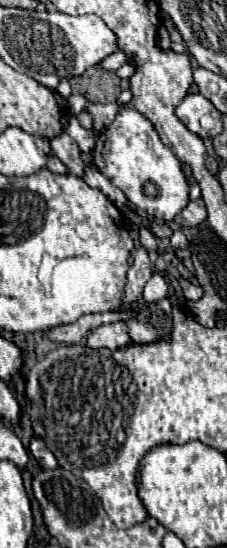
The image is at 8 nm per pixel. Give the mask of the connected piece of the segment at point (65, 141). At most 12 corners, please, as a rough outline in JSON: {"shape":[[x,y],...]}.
{"shape":[[67,133],[51,139],[53,155],[83,175],[81,151]]}

